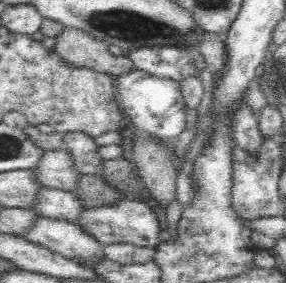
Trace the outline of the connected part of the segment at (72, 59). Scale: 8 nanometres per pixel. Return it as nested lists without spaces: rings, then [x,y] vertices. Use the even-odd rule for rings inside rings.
[[[64,27],[62,33],[56,36],[53,49],[69,64],[108,73],[115,79],[135,70],[135,65],[129,57],[113,56],[104,41],[79,29]]]

